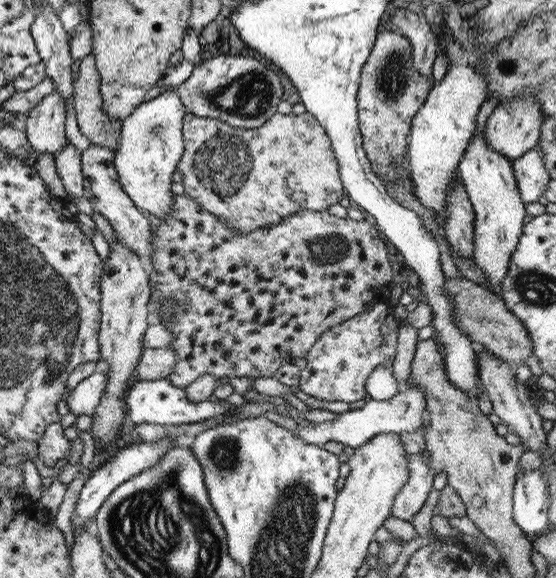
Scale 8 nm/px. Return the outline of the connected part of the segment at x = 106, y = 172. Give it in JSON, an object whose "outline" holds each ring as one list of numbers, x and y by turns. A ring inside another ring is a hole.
{"outline":[[89,145,80,155,81,177,82,177,82,197,91,204,93,211,102,214,109,222,115,236,128,249,131,249,137,256,149,256,151,260,152,248,150,245,151,229,147,217,143,212,137,210,131,202,131,198,119,188,118,176,113,168,114,148,110,146]]}

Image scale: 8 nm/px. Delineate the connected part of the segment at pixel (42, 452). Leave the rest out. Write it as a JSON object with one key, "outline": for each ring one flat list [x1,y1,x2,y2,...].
{"outline":[[58,422,48,424,37,441,39,460,43,460,45,466,53,467,57,460,67,458,70,440,63,435,63,429]]}

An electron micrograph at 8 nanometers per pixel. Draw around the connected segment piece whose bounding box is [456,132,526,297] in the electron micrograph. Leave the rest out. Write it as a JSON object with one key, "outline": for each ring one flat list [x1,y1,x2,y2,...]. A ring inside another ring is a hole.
{"outline":[[477,132,470,141,471,144,466,147,457,164,456,174,473,210,474,254,472,258,475,266,484,274,484,286,487,287,483,288,500,297,501,280,509,268,511,253,521,236,526,213,523,202,519,200,515,176,511,168,512,162,491,150,485,144,481,132]]}

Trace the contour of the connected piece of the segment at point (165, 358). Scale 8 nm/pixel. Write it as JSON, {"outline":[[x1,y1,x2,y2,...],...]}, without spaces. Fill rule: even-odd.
{"outline":[[168,345,161,348,143,349,132,370,132,374,135,375,135,382,159,380,166,377,171,372,173,361,174,352]]}

